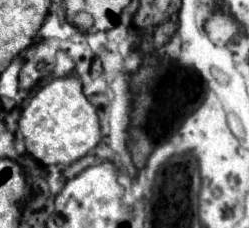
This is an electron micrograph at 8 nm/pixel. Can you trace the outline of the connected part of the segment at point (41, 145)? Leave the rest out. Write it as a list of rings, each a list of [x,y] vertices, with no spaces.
[[[59,77],[53,79],[51,83],[47,83],[45,87],[41,87],[31,101],[27,103],[27,107],[23,107],[21,117],[19,117],[19,131],[23,133],[23,141],[27,147],[27,153],[41,161],[43,165],[71,165],[77,159],[85,157],[89,151],[95,149],[95,145],[101,139],[101,131],[99,131],[99,121],[97,121],[97,109],[87,101],[87,97],[81,91],[81,83],[73,77]]]

